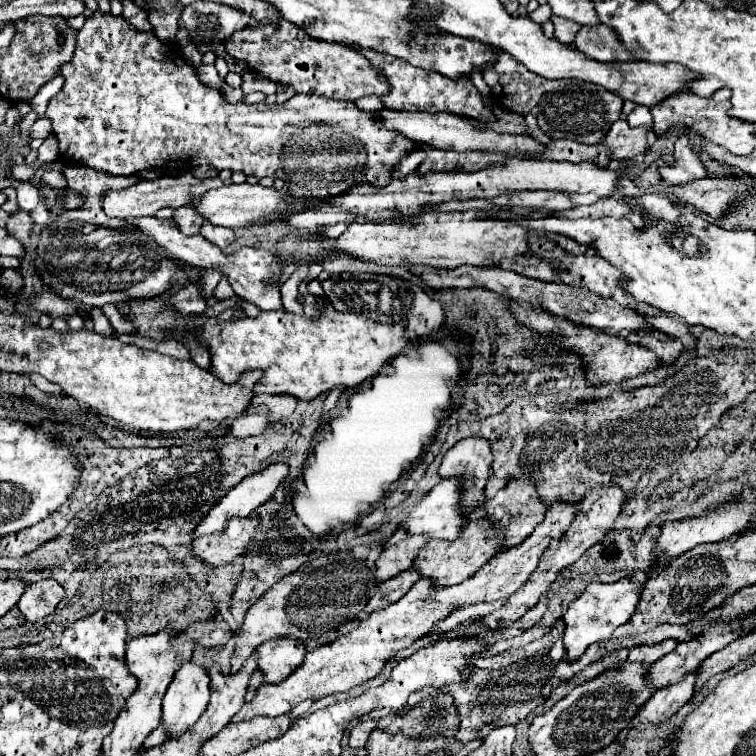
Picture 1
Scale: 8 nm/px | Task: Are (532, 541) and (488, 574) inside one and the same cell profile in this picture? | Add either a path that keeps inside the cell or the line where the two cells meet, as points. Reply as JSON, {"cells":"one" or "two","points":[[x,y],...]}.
{"cells":"one","points":[[508,565],[502,578]]}

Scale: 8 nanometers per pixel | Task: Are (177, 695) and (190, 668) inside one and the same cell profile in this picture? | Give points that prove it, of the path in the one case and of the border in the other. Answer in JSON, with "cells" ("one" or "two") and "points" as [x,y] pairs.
{"cells":"one","points":[[186,683]]}

